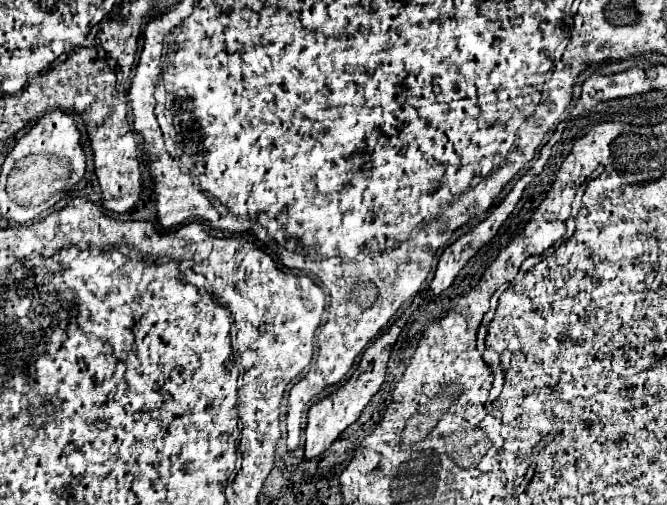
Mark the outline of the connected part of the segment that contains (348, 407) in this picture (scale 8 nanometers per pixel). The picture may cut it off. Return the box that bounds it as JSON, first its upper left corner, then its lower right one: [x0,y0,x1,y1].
[306,320,404,459]

